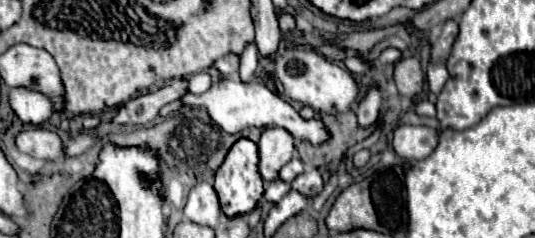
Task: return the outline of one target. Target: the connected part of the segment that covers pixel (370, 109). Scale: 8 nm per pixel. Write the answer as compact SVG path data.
M371 85L367 95L363 97L363 101L359 103L357 107L357 119L359 119L359 125L361 127L367 127L367 125L373 125L377 119L379 119L379 107L381 107L381 101L383 101L383 93L377 85Z

